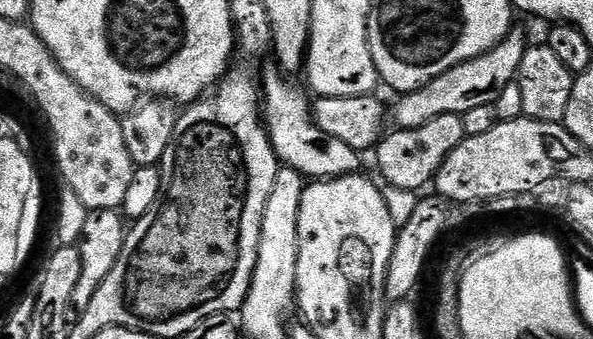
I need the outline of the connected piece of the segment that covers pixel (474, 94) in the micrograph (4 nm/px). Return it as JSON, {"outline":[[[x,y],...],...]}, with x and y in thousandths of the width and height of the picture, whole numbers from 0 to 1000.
{"outline":[[[874,80],[862,83],[860,100],[835,145],[749,209],[735,233],[703,263],[700,274],[676,277],[664,322],[661,310],[663,366],[673,381],[700,381],[715,375],[715,363],[728,363],[735,339],[764,333],[777,339],[796,327],[796,316],[831,310],[840,295],[843,268],[850,268],[857,245],[870,236],[889,142],[890,118],[887,121],[885,103],[874,88]]]}

